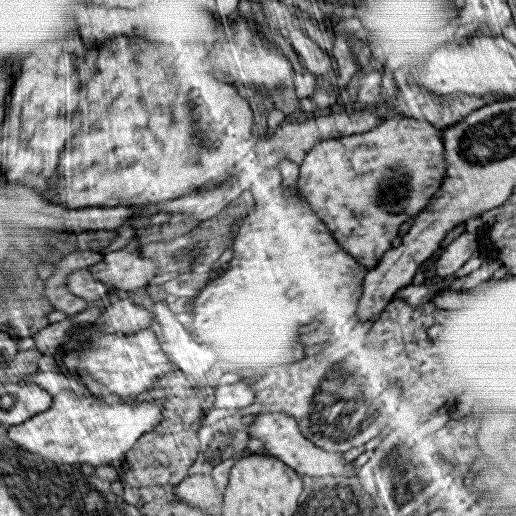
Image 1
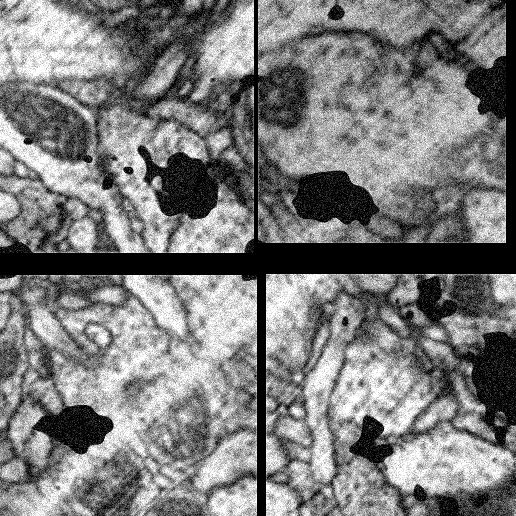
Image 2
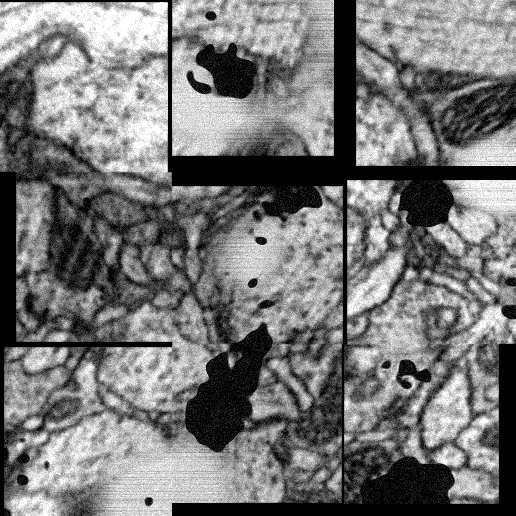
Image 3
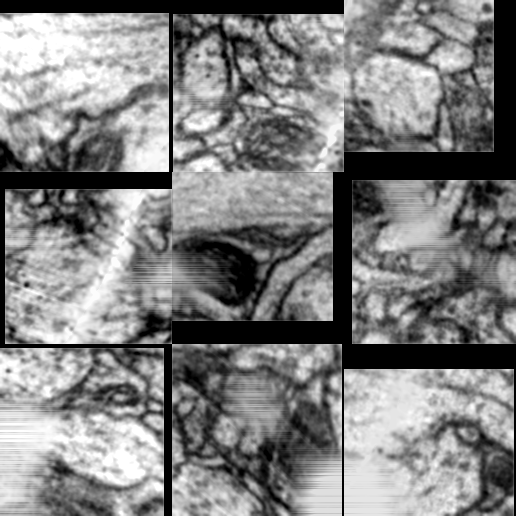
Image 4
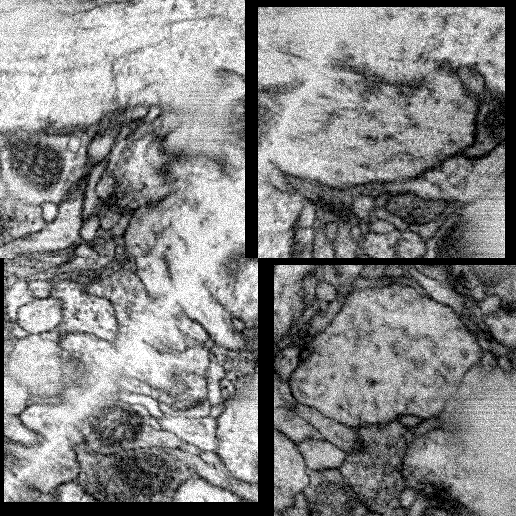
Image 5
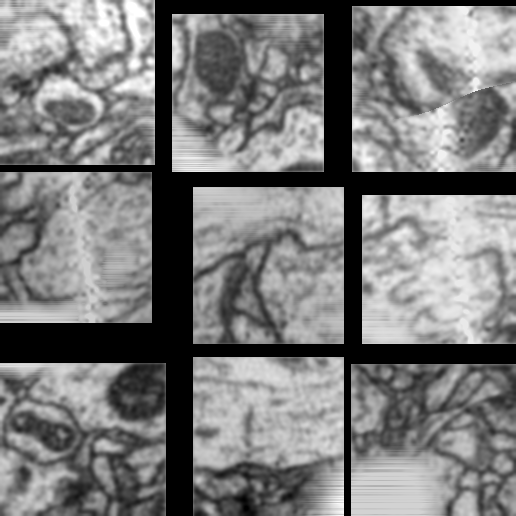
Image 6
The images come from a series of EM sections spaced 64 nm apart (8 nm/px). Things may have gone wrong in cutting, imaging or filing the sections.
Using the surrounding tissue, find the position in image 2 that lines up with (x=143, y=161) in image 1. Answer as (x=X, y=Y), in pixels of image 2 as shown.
(x=351, y=145)

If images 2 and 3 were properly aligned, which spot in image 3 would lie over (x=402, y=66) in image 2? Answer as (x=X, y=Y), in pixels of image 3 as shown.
(x=103, y=71)

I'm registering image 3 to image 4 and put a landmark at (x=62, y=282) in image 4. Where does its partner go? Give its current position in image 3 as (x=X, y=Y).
(x=294, y=237)

